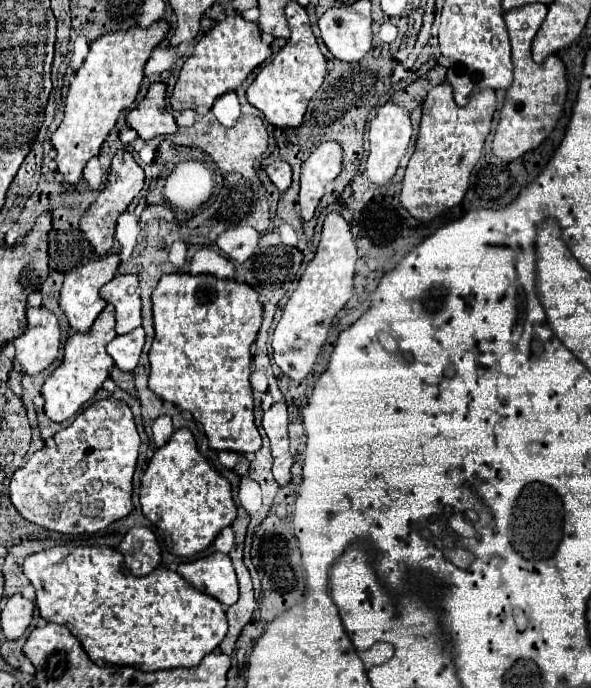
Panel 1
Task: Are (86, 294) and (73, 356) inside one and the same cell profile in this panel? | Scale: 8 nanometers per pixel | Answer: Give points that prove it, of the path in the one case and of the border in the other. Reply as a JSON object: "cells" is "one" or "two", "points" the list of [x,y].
{"cells":"two","points":[[72,332],[89,331],[96,317],[100,315],[107,304]]}

